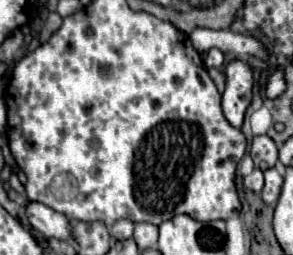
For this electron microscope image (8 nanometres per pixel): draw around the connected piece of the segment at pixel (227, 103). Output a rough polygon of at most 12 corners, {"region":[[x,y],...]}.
{"region":[[232,59],[224,73],[222,111],[240,127],[252,101],[252,71]]}

